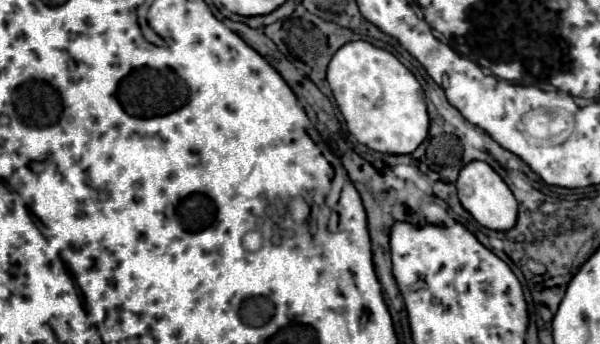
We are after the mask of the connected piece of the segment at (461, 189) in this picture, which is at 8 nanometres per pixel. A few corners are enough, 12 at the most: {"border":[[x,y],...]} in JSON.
{"border":[[484,161],[462,167],[458,199],[484,227],[514,227],[518,203]]}

